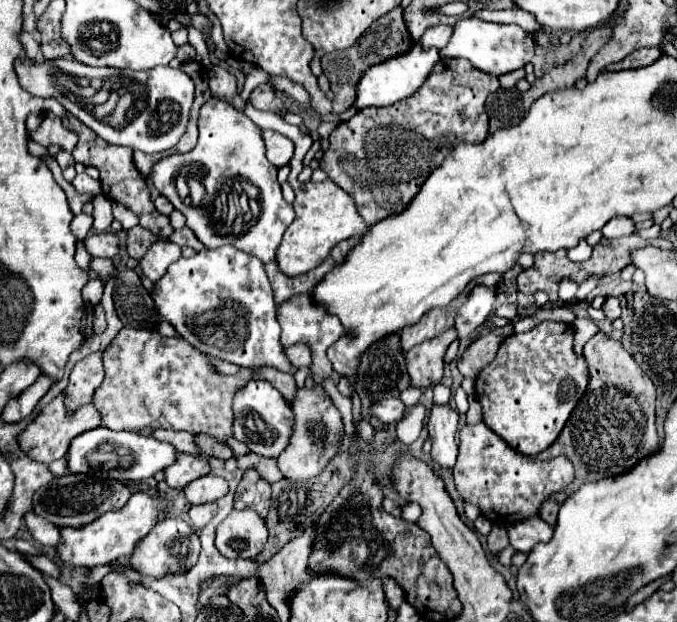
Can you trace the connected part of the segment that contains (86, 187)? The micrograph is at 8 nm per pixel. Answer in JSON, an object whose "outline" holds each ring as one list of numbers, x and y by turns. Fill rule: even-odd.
{"outline":[[78,173,78,175,74,177,72,185,76,187,76,191,78,191,78,193,88,193,88,195,92,195,92,197,102,195,100,181,92,179,92,177,90,177,90,175,86,175,86,173]]}

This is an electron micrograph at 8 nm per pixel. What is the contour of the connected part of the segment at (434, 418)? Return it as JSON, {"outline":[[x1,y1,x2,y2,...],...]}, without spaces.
{"outline":[[434,403,428,417,428,433,432,437,432,459,442,467,454,467,458,447,456,447,456,429,458,413,450,405]]}

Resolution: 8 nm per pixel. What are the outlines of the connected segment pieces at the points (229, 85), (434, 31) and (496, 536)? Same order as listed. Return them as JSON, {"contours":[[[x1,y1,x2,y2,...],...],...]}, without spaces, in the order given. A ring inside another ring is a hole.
{"contours":[[[212,65,208,75,210,75,210,91,216,97,222,97,222,99,230,101,236,109,244,110,245,101,240,99,238,91,236,91,236,77,232,73,228,73,226,69,222,69,218,65]],[[436,25,436,27,430,27,430,29,422,35,420,43,422,43,424,47,442,49,442,47,448,45,450,37,452,37,452,27,450,27,450,25]],[[493,525,491,532,487,536,488,548,496,556,499,551,509,545,509,538,506,527]]]}

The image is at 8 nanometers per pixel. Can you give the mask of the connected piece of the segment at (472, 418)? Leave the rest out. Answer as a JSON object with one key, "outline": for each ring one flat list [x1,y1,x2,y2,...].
{"outline":[[470,395,468,403,470,403,470,409,468,409,468,413,466,413,466,421,468,421,468,425,476,425,476,423,482,421,482,409,480,409,480,403,476,401,474,395]]}

